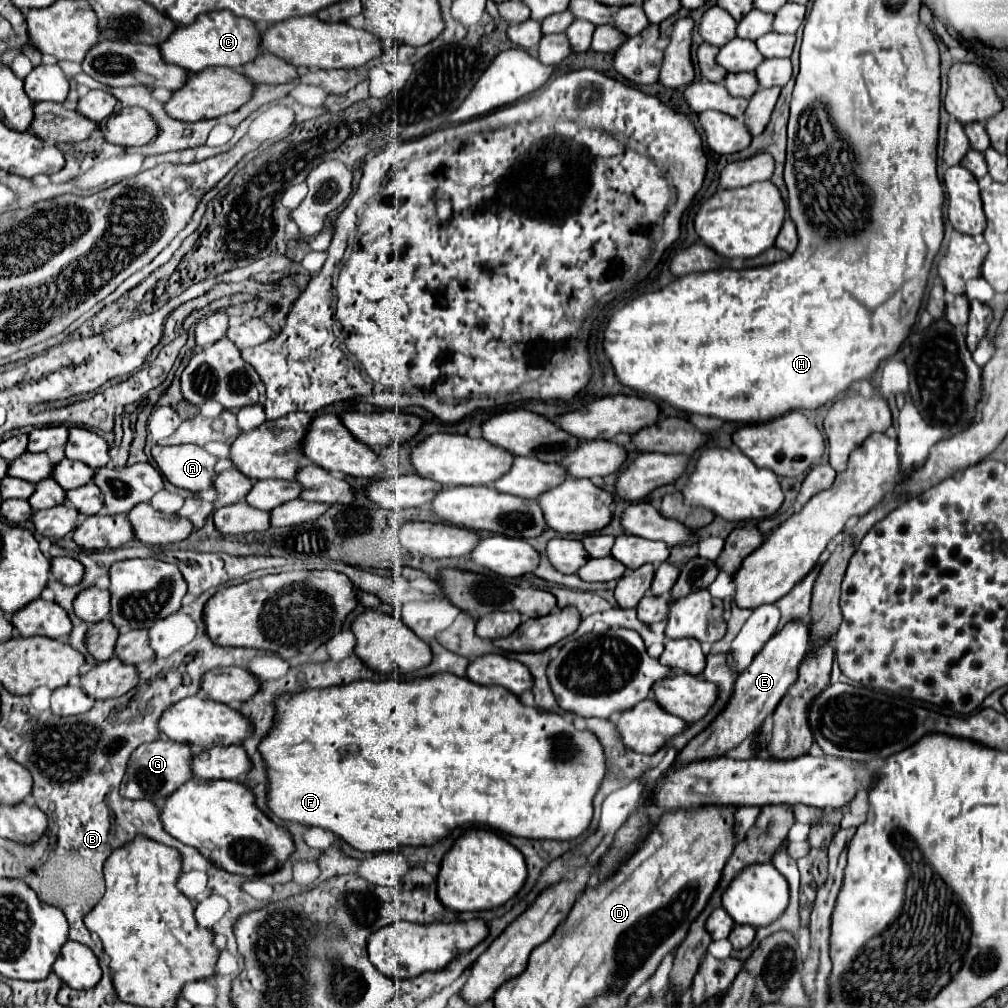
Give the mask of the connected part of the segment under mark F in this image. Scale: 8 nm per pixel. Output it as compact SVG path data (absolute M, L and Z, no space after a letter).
M439 673L435 677L415 677L411 681L385 679L385 681L353 681L327 689L307 689L299 693L281 693L275 699L275 721L271 731L261 739L259 753L267 767L267 805L283 821L313 825L333 831L341 841L363 853L395 851L405 845L433 845L451 833L455 827L485 825L503 835L517 835L527 839L573 839L587 831L593 817L593 797L605 775L605 755L597 737L583 729L575 729L573 721L563 715L525 707L511 691L503 687L483 687L465 677L451 677Z

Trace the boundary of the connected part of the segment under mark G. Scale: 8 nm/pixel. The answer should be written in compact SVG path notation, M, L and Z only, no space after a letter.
M153 741L143 743L131 753L131 767L127 765L121 795L127 799L147 799L155 805L169 797L175 789L179 789L187 779L191 779L191 749L189 745L175 743L175 741Z

